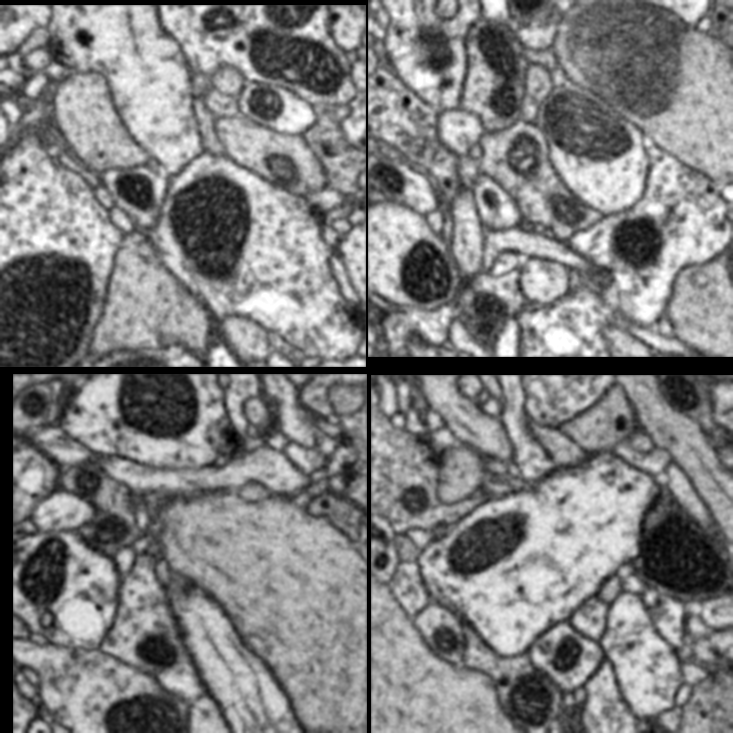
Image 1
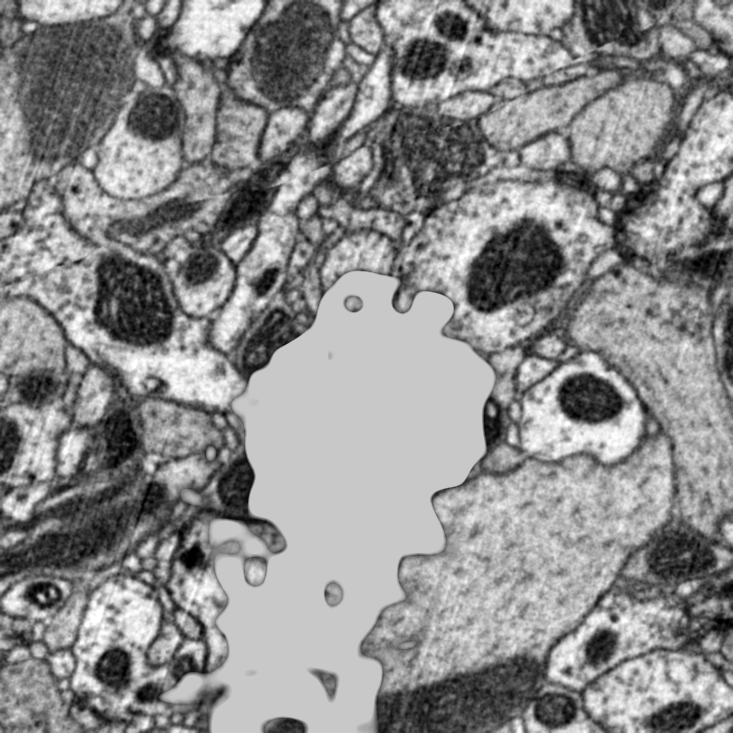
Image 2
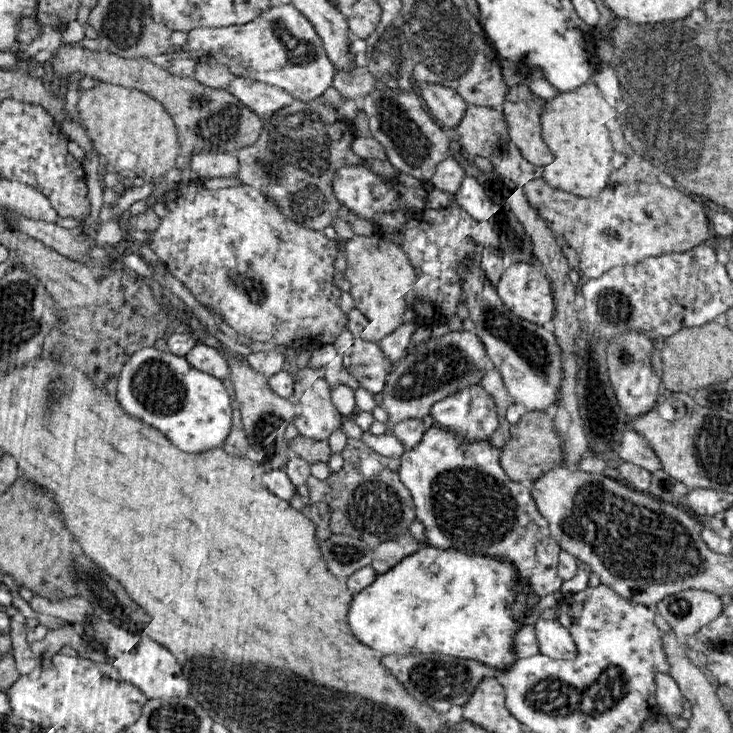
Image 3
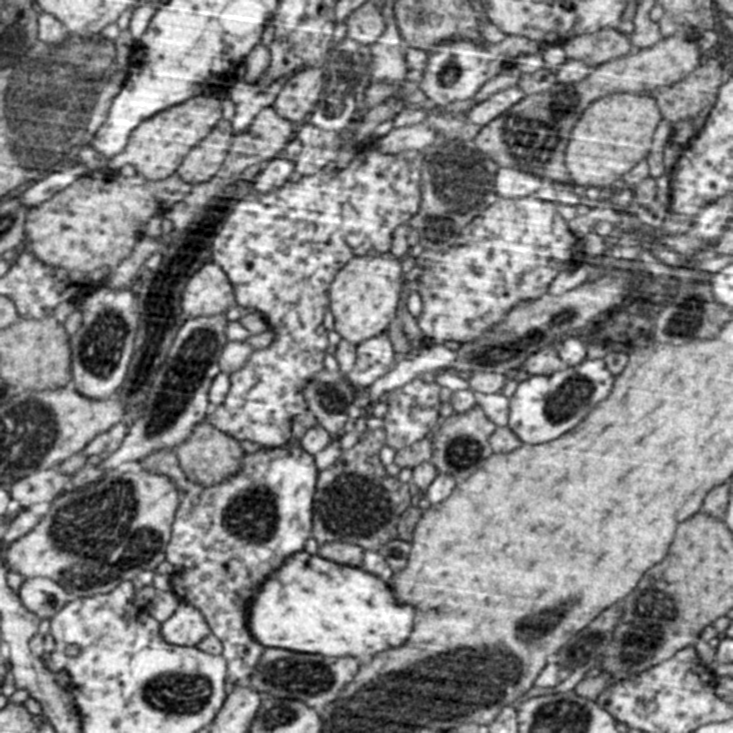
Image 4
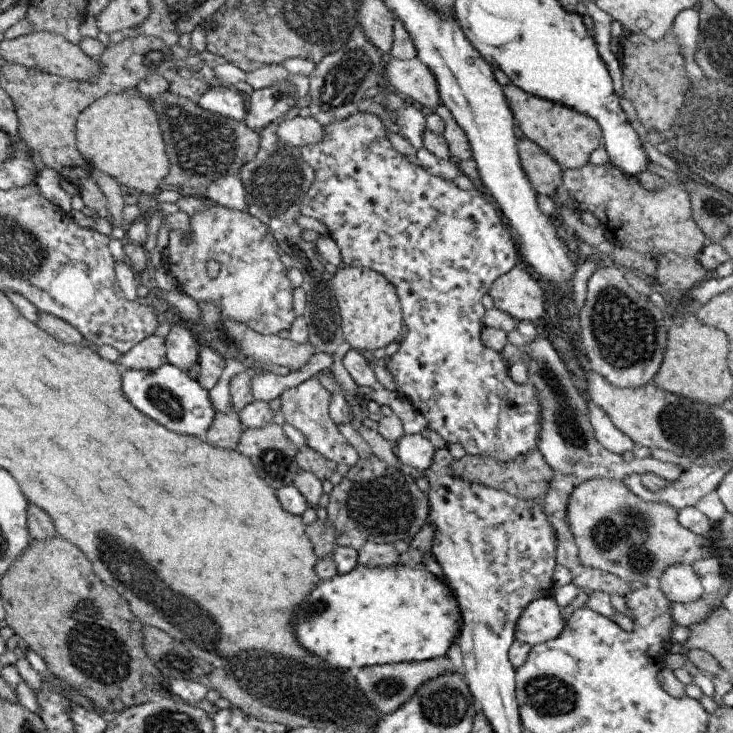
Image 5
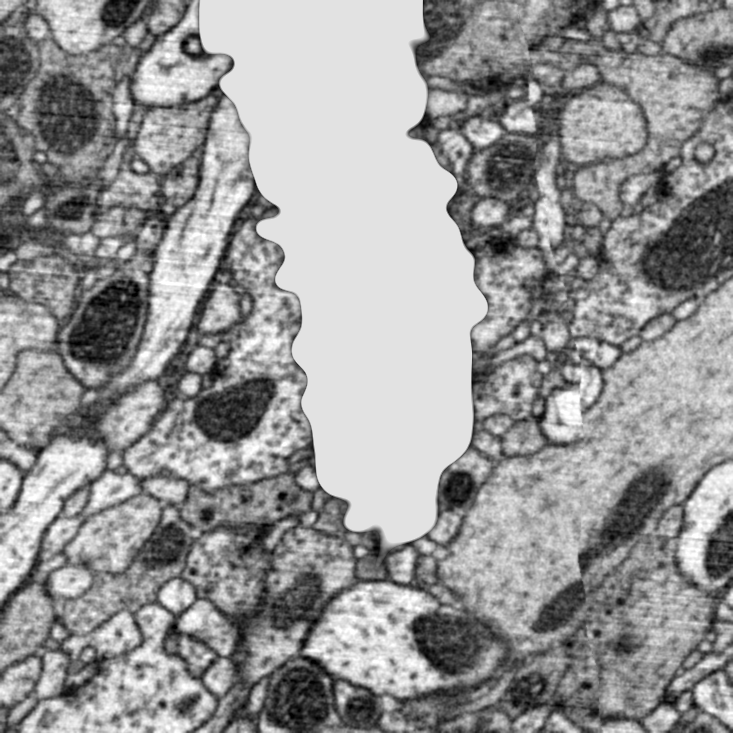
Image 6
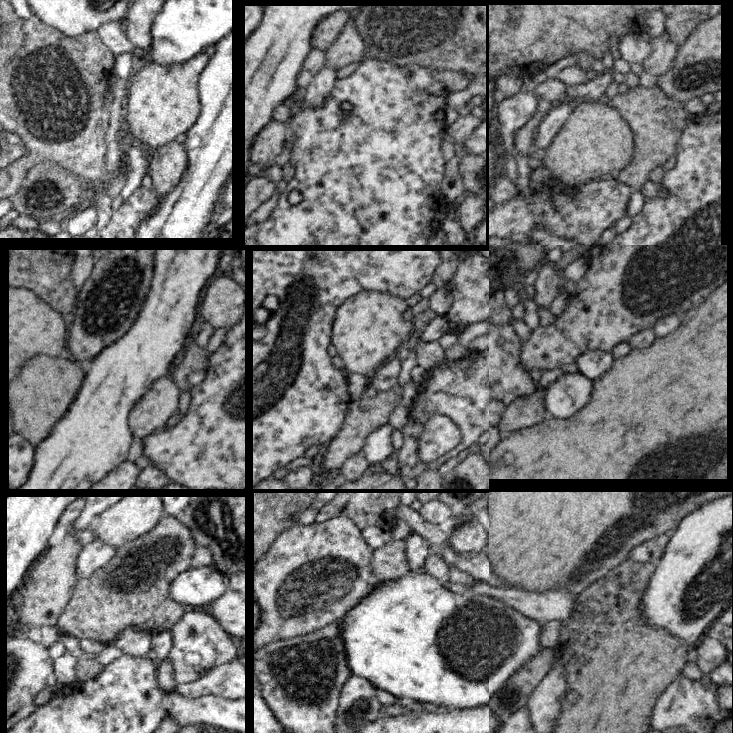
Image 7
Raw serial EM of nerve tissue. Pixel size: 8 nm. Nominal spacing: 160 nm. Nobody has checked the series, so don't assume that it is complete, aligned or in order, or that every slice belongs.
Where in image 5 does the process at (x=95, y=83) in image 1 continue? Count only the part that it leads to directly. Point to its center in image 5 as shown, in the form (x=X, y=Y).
(x=120, y=134)

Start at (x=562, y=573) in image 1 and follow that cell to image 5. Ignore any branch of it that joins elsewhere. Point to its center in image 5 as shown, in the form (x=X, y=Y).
(x=401, y=614)

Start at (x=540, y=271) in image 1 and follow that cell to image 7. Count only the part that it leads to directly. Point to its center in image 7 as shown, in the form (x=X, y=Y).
(x=227, y=301)

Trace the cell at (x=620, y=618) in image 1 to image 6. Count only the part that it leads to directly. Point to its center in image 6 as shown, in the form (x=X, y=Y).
(x=139, y=704)

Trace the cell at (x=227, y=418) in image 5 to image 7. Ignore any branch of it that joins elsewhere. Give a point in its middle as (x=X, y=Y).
(x=525, y=412)

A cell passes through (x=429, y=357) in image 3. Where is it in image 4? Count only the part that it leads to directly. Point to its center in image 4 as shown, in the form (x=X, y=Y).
(x=329, y=394)

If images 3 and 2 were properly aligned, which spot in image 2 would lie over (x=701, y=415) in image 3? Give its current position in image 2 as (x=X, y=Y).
(x=33, y=404)

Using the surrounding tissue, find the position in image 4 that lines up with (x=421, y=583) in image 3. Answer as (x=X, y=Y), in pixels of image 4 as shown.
(x=305, y=576)

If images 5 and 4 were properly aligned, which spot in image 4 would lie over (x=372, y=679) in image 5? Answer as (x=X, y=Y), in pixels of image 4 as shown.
(x=360, y=679)

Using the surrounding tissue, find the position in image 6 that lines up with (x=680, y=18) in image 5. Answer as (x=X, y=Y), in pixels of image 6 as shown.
(x=54, y=31)

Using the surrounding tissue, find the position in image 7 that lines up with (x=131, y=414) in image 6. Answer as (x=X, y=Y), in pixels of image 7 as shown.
(x=137, y=407)

